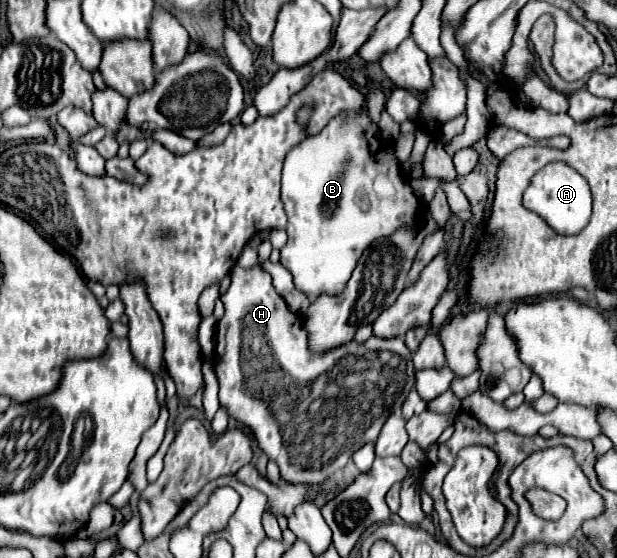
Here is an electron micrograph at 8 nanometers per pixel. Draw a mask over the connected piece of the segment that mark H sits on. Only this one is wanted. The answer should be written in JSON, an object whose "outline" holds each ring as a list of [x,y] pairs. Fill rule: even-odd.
{"outline":[[[234,266],[230,280],[230,288],[220,296],[226,314],[216,330],[214,372],[220,384],[220,406],[228,416],[252,430],[258,446],[280,466],[280,476],[286,482],[320,484],[344,468],[356,450],[368,442],[376,442],[384,422],[402,408],[416,384],[412,352],[402,338],[384,340],[372,336],[364,344],[358,344],[358,356],[356,342],[328,354],[312,354],[306,346],[308,338],[300,316],[290,312],[280,294],[276,294],[272,276],[266,270]],[[288,378],[298,386],[288,386]],[[318,380],[324,380],[324,386],[314,386]]]}

